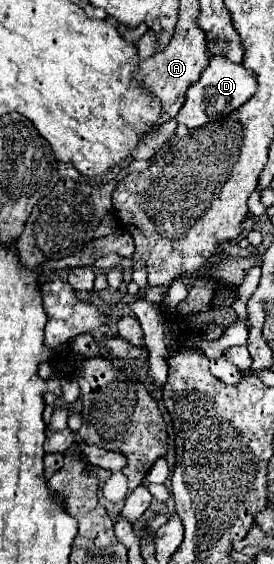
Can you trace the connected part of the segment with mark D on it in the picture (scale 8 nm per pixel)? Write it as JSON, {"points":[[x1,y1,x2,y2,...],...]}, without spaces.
{"points":[[220,56,210,58,210,64,202,72,200,80,192,88,188,88,186,102,180,108,176,122,184,124,188,128,198,128,212,120,218,120,220,116,228,116,232,110,236,110,246,100,250,100,254,96,256,88,258,88,258,84,256,84,254,76,242,64,232,64,230,60,224,60]]}

